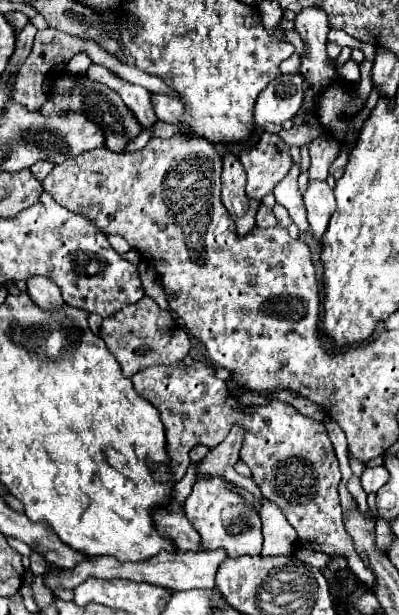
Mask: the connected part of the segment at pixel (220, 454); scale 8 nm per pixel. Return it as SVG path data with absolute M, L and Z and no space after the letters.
M232 425L228 437L214 449L210 449L210 453L202 459L198 473L200 475L222 475L228 481L240 485L242 489L250 491L254 495L254 499L260 503L264 497L260 495L260 487L252 481L252 479L244 479L242 475L238 475L234 471L234 463L238 461L238 453L242 449L242 441L244 441L244 431L242 425Z

